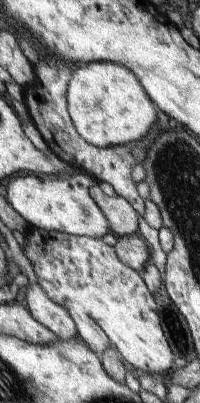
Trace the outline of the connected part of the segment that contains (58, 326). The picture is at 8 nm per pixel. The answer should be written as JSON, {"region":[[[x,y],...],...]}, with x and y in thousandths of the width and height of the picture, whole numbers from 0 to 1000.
{"region":[[[145,705],[130,722],[135,757],[160,784],[205,806],[250,816],[305,844],[385,841],[380,806],[325,762],[235,737],[215,715],[185,705]]]}

